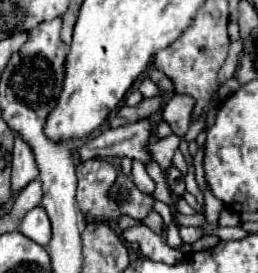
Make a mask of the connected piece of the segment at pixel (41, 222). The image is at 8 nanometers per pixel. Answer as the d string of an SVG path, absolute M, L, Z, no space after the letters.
M35 207L35 209L27 211L25 217L21 219L19 231L25 237L29 237L35 243L39 243L39 245L45 247L49 243L49 239L51 239L51 225L49 225L49 217L43 211L43 207Z

